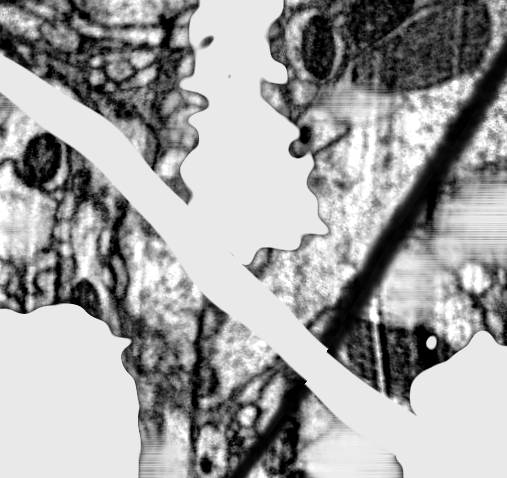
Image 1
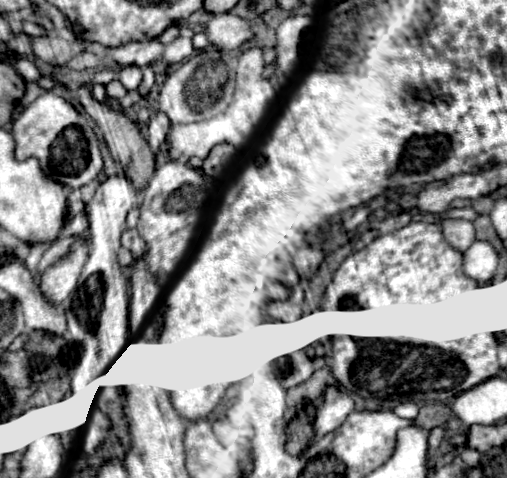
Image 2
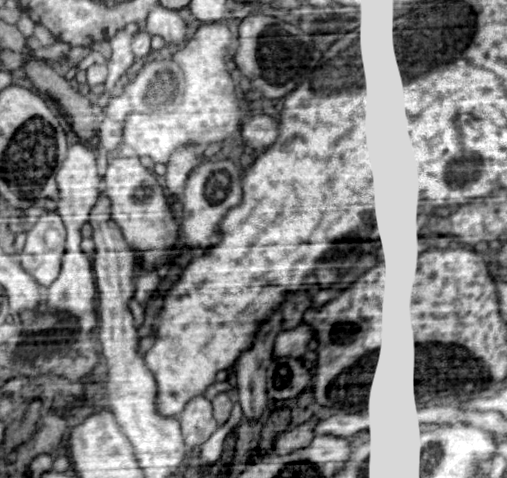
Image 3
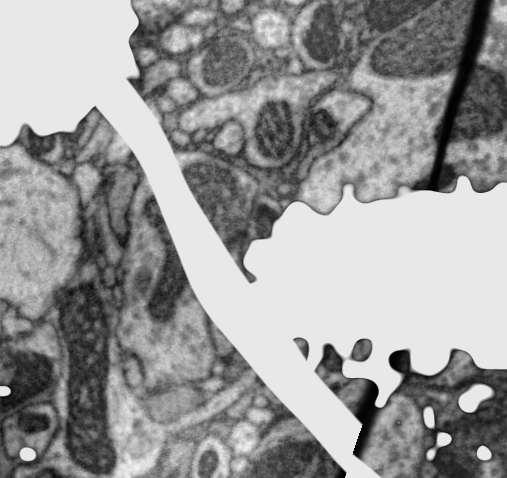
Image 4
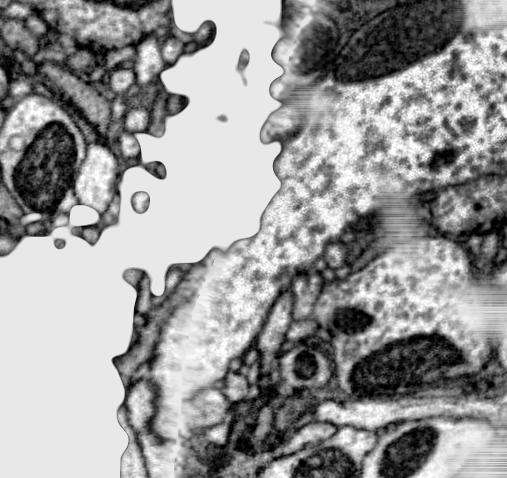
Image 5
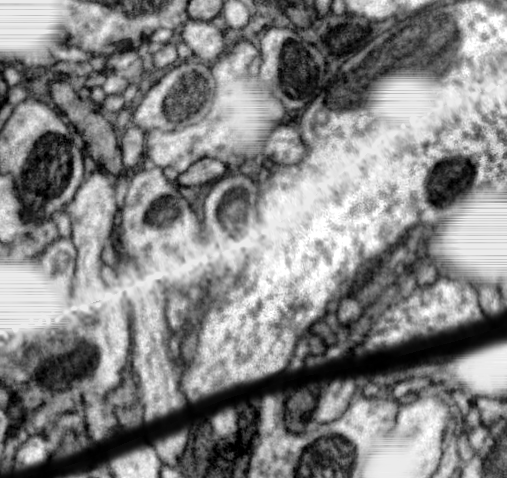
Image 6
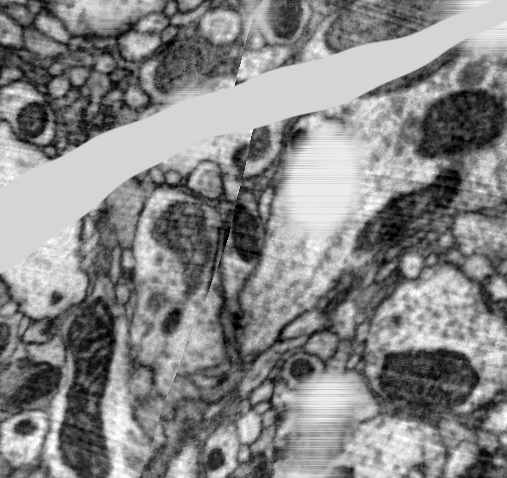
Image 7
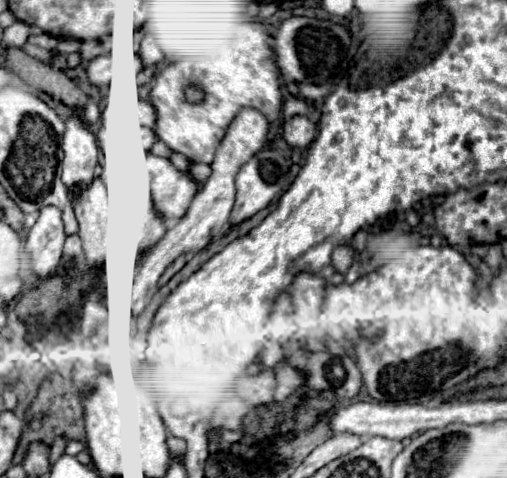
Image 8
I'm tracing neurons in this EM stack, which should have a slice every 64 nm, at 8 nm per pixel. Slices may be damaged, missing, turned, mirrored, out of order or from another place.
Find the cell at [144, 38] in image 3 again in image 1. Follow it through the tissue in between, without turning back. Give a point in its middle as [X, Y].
[181, 40]

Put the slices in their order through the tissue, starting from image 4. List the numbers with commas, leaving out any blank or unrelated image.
4, 7, 1, 2, 6, 3, 5, 8

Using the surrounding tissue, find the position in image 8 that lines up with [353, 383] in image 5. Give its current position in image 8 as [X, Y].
[382, 389]

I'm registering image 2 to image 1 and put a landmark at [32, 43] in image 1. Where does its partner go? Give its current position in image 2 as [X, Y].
[29, 59]

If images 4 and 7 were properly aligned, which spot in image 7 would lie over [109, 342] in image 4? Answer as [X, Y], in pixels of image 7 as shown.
[118, 359]

